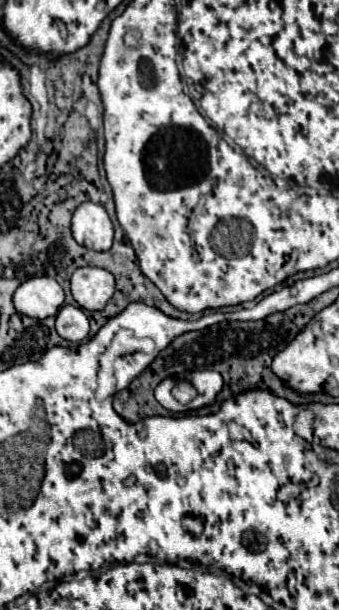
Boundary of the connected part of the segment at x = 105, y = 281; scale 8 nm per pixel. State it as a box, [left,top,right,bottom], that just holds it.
[71,267,115,311]

